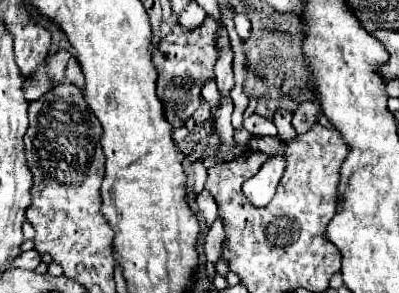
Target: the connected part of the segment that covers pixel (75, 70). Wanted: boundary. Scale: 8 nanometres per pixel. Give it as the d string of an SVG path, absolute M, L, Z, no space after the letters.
M72 56L70 62L68 62L68 66L66 66L66 80L72 82L74 86L82 88L82 90L84 90L84 86L86 86L86 82L84 82L84 74L82 74L80 62L76 62L76 56Z

